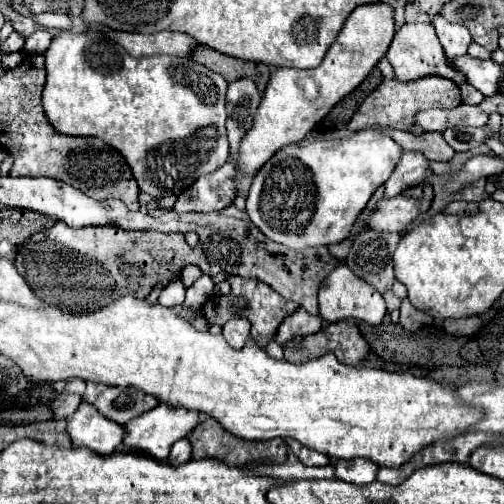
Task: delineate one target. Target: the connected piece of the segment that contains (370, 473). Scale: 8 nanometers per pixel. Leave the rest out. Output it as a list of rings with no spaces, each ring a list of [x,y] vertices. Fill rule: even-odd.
[[[359,457],[359,459],[349,459],[349,461],[339,459],[333,463],[333,469],[335,469],[335,477],[341,481],[355,483],[355,485],[367,485],[375,481],[379,465],[369,459]]]

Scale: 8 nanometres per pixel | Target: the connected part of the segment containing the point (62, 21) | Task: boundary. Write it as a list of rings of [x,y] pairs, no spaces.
[[[54,12],[41,13],[34,16],[34,20],[41,26],[60,30],[69,30],[72,24],[71,19],[66,14]]]

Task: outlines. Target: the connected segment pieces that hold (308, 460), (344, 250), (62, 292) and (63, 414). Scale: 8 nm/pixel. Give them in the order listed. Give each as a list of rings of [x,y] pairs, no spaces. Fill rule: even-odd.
[[[287,439],[287,445],[291,447],[291,451],[299,457],[299,461],[301,461],[303,465],[309,465],[309,467],[323,467],[323,465],[329,465],[329,457],[327,457],[327,455],[317,453],[317,451],[313,451],[313,449],[301,445],[301,443],[295,441],[295,439]]]
[[[345,239],[341,243],[335,243],[335,245],[329,245],[329,251],[333,257],[337,257],[339,261],[343,261],[349,253],[349,247],[351,247],[351,239]]]
[[[57,221],[47,231],[35,231],[35,235],[17,251],[15,259],[19,275],[29,283],[33,293],[45,303],[65,311],[95,311],[127,293],[145,299],[159,281],[169,283],[177,279],[181,269],[189,263],[199,265],[203,273],[209,273],[203,249],[189,247],[181,233],[123,231],[119,227],[73,229],[63,221]]]
[[[63,391],[61,395],[55,397],[55,401],[51,405],[51,409],[55,413],[55,419],[67,419],[69,415],[75,413],[75,409],[79,407],[79,403],[81,403],[81,395]]]

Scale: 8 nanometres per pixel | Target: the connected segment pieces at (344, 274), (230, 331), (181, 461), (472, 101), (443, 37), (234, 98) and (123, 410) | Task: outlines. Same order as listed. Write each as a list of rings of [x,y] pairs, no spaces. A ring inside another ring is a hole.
[[[345,263],[337,265],[331,275],[323,281],[319,289],[319,315],[327,323],[335,323],[341,319],[355,319],[355,321],[365,321],[369,325],[381,325],[385,317],[385,301],[379,291],[375,291],[369,283],[359,279]]]
[[[241,317],[229,319],[223,325],[223,337],[233,349],[241,349],[245,345],[245,341],[249,339],[249,323],[247,323],[247,319],[241,319]]]
[[[179,439],[179,441],[173,445],[167,463],[173,465],[173,467],[179,467],[179,465],[185,465],[189,459],[191,459],[191,445],[189,445],[187,439]]]
[[[469,83],[461,85],[459,89],[461,89],[461,97],[463,97],[463,103],[469,103],[469,105],[479,105],[479,103],[483,101],[483,95],[481,95],[481,93],[479,93],[475,87],[471,87]]]
[[[437,15],[435,21],[433,21],[433,27],[435,27],[437,37],[439,37],[439,41],[445,49],[445,55],[449,59],[457,59],[457,57],[467,55],[467,47],[471,45],[473,39],[463,25],[447,23],[441,15]]]
[[[237,79],[229,83],[227,131],[229,131],[229,143],[231,143],[231,159],[235,159],[239,141],[253,125],[253,115],[259,107],[259,101],[261,101],[261,93],[253,83],[253,79]]]
[[[107,387],[93,403],[93,407],[107,419],[125,425],[141,413],[153,409],[157,399],[151,395],[143,395],[133,387]]]

